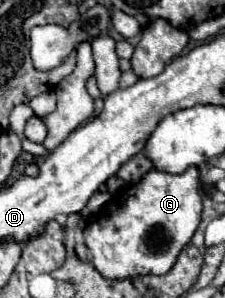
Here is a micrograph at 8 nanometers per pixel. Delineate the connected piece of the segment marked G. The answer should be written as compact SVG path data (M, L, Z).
M197 166L183 174L149 170L145 178L113 196L113 200L83 230L85 246L95 270L109 280L145 274L167 274L179 252L189 244L201 222L201 182Z

